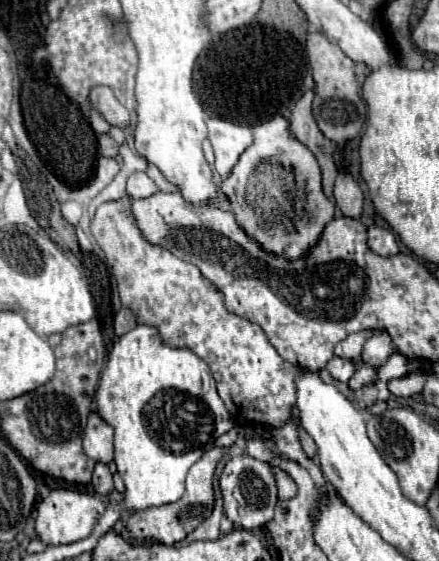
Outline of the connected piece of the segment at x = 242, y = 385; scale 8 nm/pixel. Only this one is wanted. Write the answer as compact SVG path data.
M123 196L119 202L101 204L91 222L91 232L99 248L105 252L107 260L111 262L113 276L117 278L119 284L119 296L123 306L131 308L137 314L139 324L157 326L165 344L173 348L189 348L209 364L213 378L217 382L217 392L223 398L225 406L229 408L233 420L245 422L247 426L251 424L281 426L291 416L291 406L297 400L295 378L297 378L297 370L301 368L291 362L285 362L275 352L261 326L227 312L221 294L215 292L211 282L205 280L193 264L179 260L177 256L173 256L169 250L161 246L151 246L149 242L145 242L137 224L133 222L129 210L129 196Z

